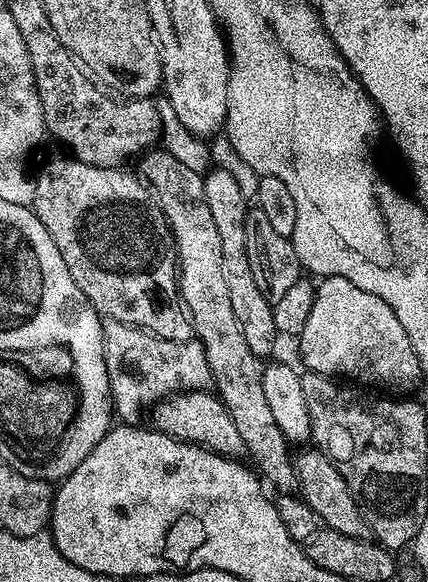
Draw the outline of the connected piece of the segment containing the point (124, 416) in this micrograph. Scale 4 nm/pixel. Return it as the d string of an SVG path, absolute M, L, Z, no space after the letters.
M105 320L104 363L108 376L110 405L124 423L136 423L140 412L149 410L156 402L173 393L204 391L212 385L210 368L206 363L204 348L200 342L171 341L147 333L134 325Z

